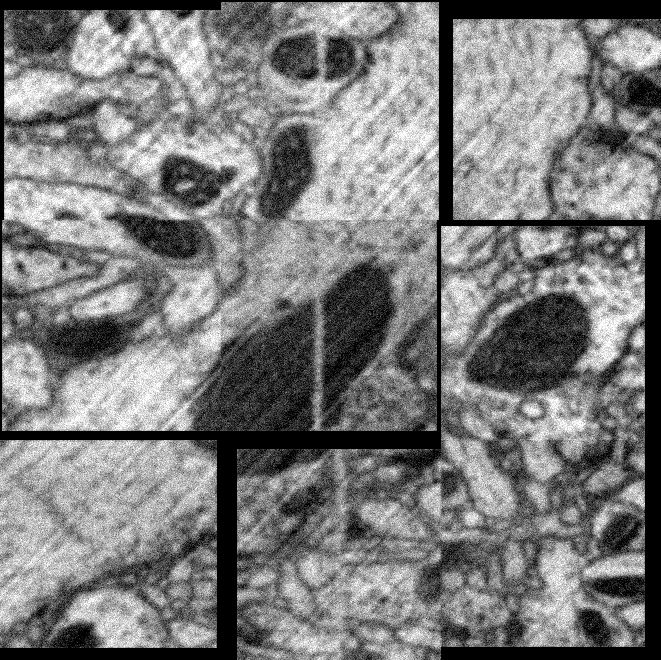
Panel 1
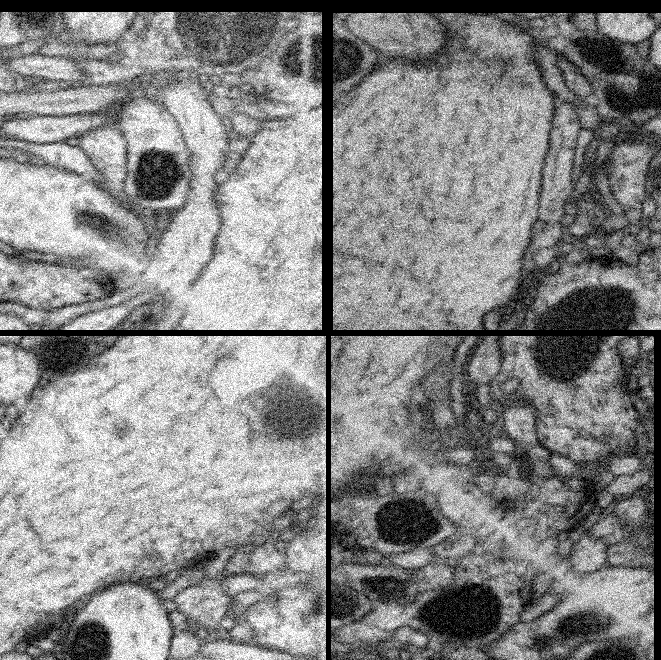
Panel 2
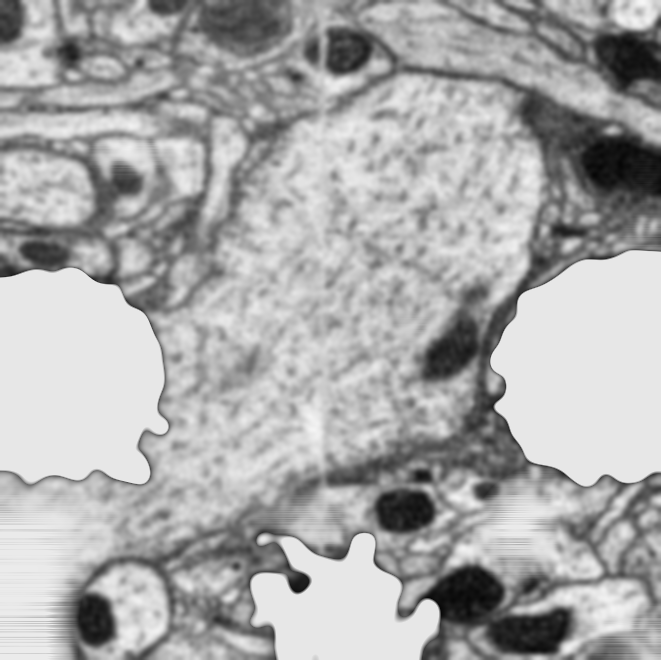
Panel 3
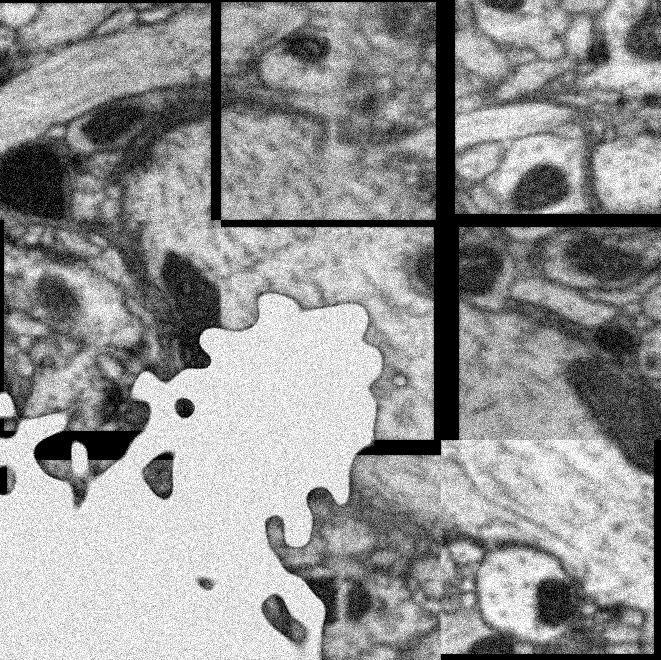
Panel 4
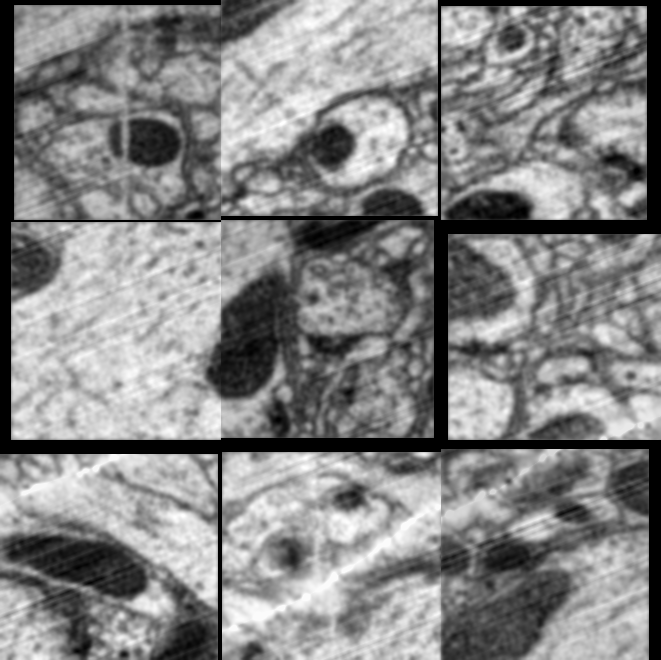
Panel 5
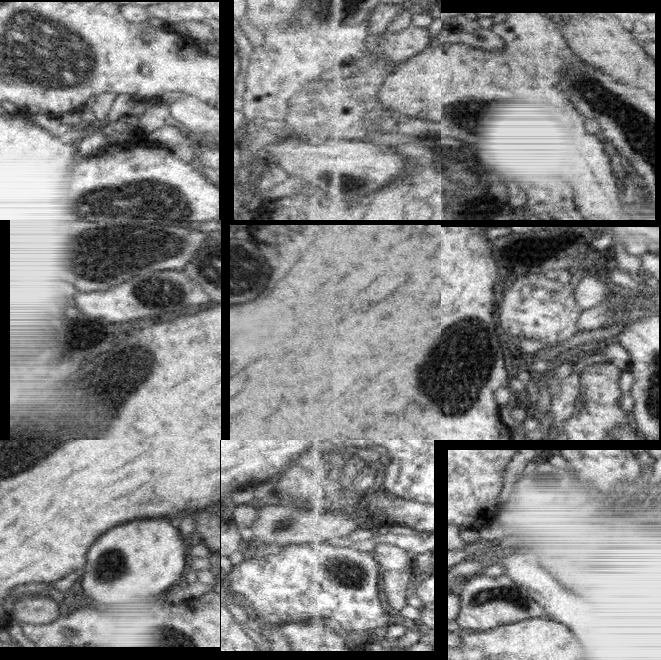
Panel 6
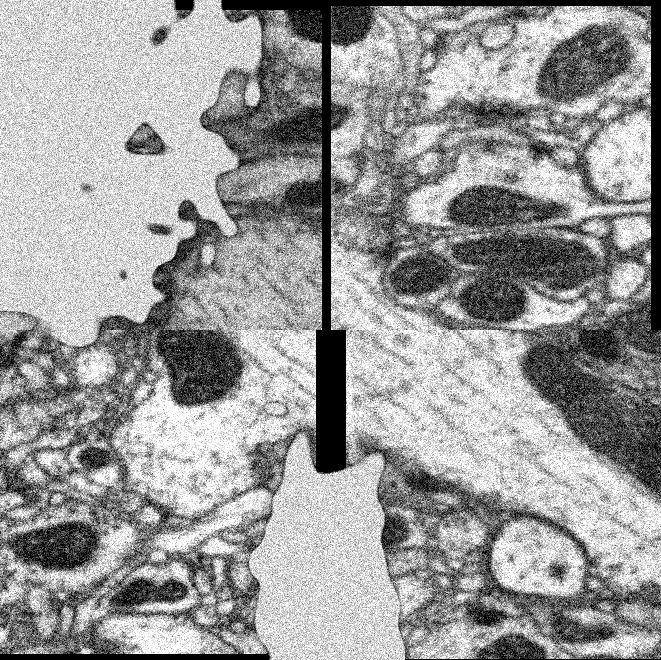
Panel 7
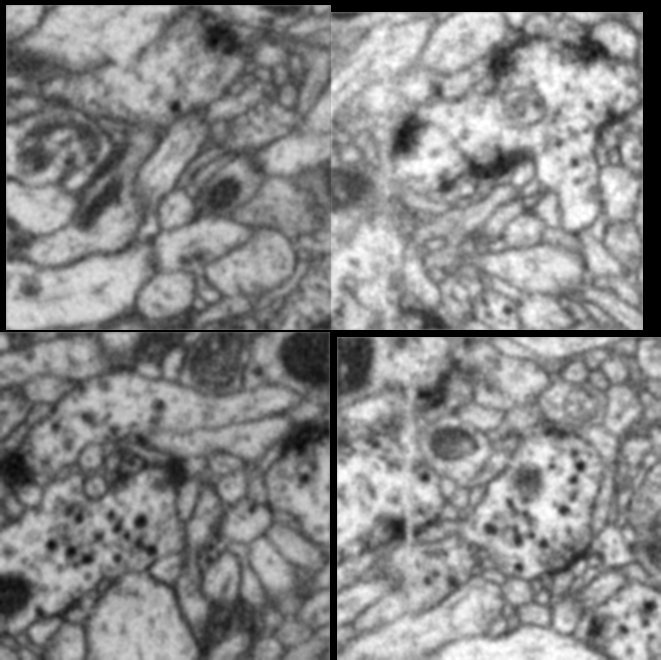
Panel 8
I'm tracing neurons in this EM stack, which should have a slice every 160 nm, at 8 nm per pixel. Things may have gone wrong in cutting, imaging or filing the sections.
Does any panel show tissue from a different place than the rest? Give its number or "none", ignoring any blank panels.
8

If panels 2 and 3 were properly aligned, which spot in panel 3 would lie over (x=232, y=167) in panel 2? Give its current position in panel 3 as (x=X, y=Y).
(x=250, y=161)

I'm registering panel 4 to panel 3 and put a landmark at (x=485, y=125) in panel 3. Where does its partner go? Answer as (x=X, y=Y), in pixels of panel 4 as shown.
(x=166, y=128)

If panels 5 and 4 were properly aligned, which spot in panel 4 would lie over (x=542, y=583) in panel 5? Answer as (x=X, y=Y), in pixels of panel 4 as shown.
(x=572, y=365)

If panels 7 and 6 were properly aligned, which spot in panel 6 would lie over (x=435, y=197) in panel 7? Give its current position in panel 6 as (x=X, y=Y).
(x=212, y=193)

